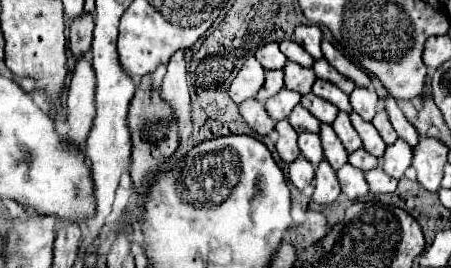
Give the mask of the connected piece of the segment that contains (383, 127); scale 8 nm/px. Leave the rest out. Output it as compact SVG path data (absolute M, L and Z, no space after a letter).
M378 112L378 114L374 116L372 124L374 124L374 128L380 132L380 136L382 136L382 140L384 140L386 144L392 144L392 142L398 138L396 132L394 132L394 128L392 128L392 124L390 124L390 120L388 120L388 114L386 114L386 112Z

